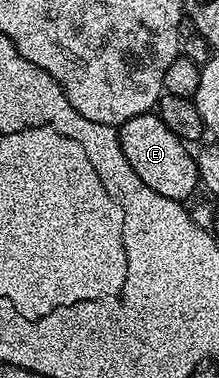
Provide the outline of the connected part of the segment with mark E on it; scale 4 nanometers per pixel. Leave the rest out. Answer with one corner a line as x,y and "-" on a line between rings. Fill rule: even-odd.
155,111
130,118
130,122
120,125
118,131
122,154
126,154
126,162
130,162
134,174
138,174
150,190
162,194
162,198
187,201
187,196
200,184
196,158
191,151
188,153
189,145
178,139

